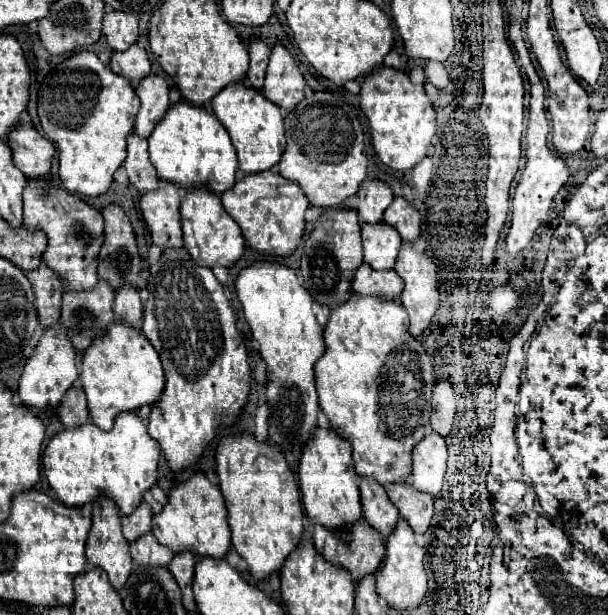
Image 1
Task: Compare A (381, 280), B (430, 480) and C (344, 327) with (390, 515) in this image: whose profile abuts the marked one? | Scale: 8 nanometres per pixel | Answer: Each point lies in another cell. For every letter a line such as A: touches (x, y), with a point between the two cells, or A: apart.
A: apart
B: apart
C: touches (374, 478)

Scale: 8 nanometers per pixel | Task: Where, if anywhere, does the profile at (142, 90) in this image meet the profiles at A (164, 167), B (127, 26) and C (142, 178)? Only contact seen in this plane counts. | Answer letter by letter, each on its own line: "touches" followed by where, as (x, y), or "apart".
A: touches (157, 122)
B: apart
C: touches (139, 134)

